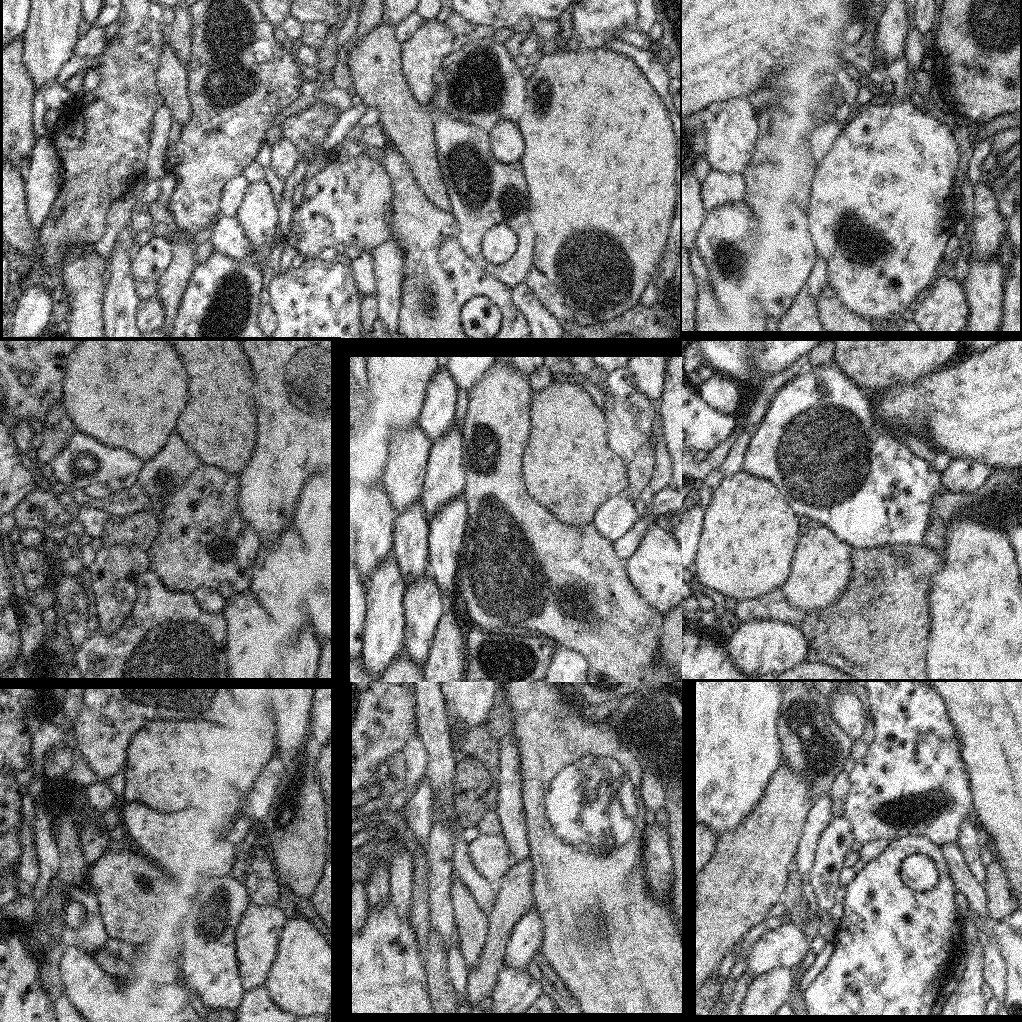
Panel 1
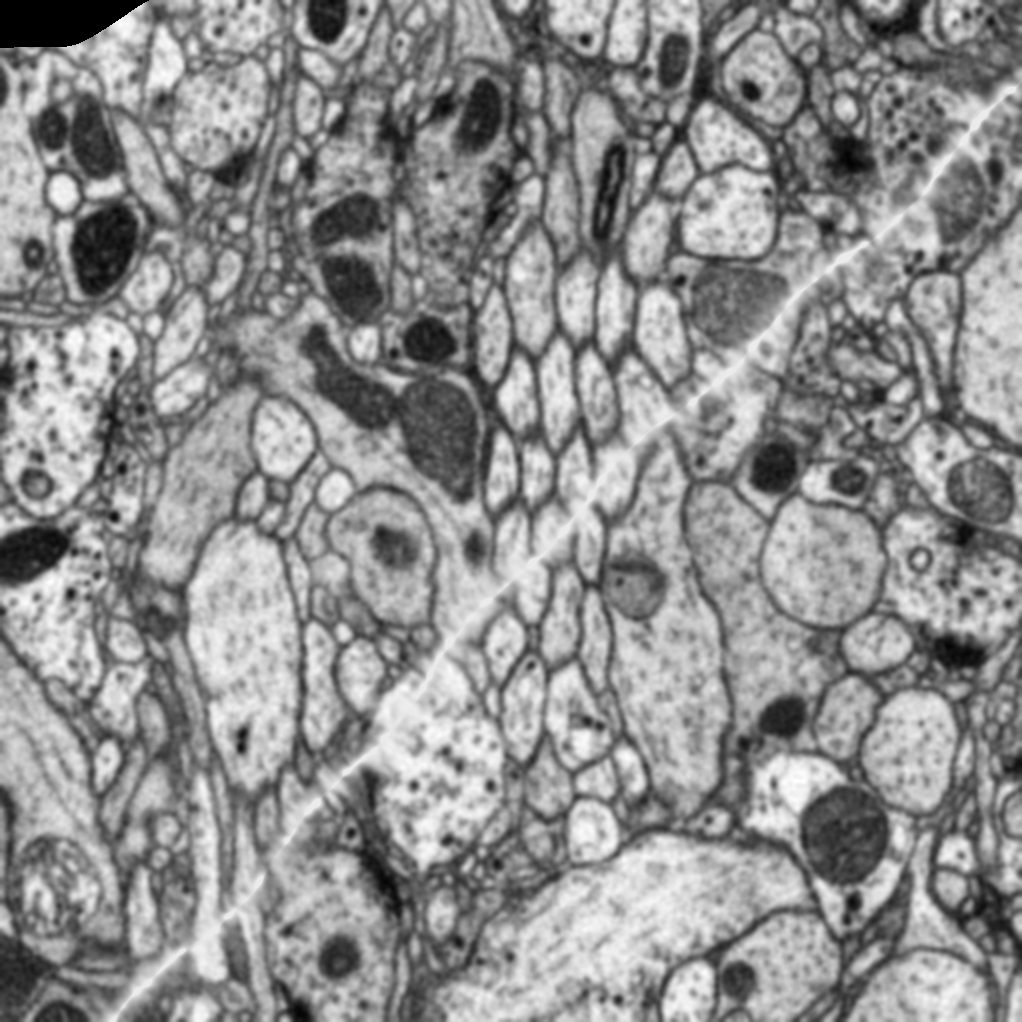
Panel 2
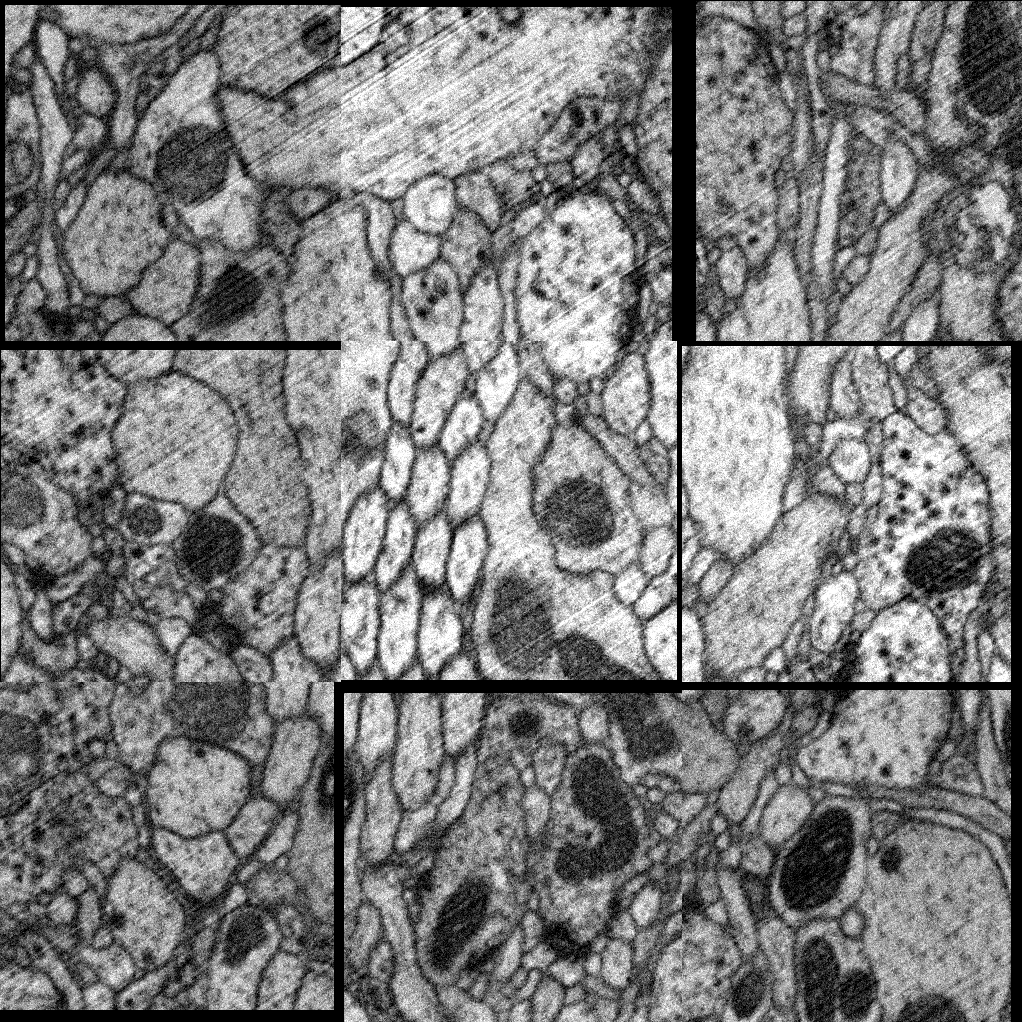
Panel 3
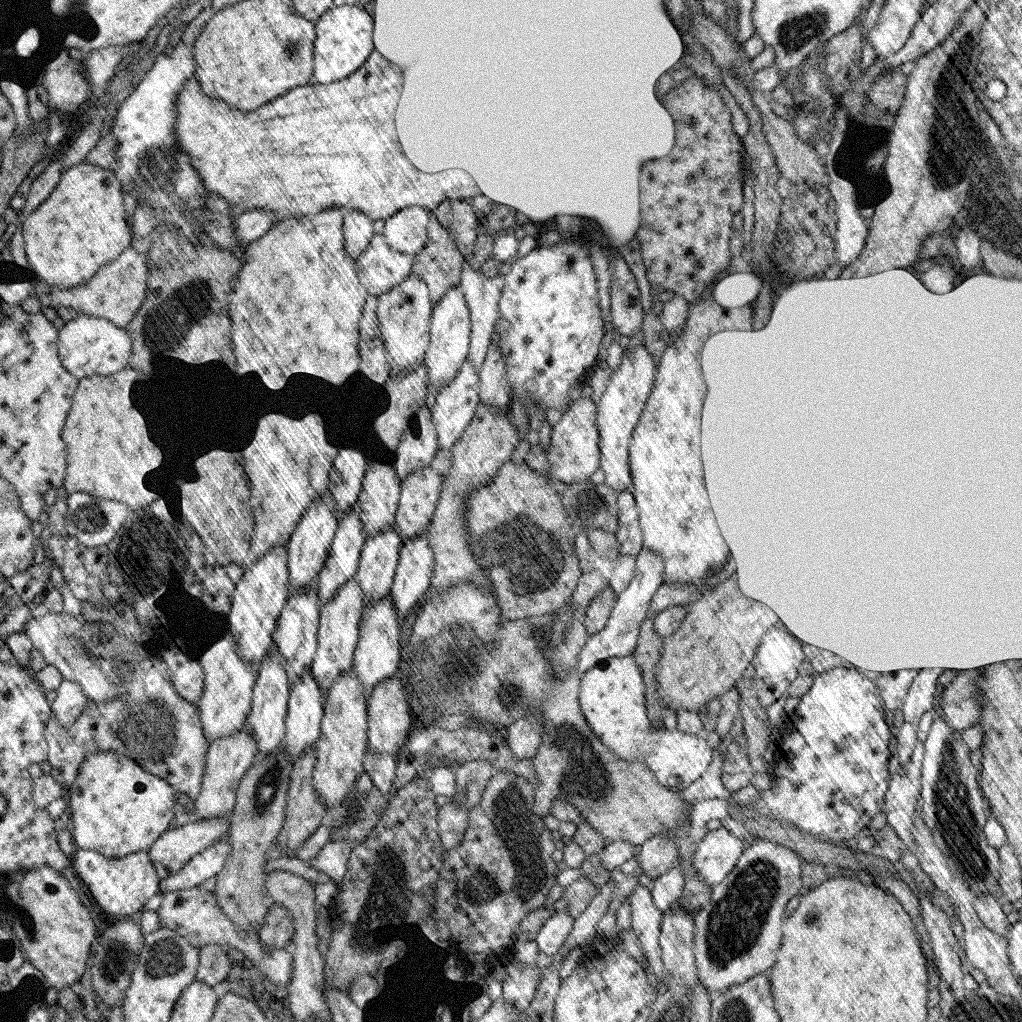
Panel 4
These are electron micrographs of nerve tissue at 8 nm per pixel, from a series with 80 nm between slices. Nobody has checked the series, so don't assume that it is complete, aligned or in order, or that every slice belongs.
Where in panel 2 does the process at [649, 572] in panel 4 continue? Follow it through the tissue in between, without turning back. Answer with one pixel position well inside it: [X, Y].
[302, 490]

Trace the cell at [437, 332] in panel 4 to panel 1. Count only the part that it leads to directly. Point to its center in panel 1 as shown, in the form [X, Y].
[792, 252]

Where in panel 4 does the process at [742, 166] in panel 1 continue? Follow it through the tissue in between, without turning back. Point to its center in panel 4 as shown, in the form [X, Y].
[407, 231]

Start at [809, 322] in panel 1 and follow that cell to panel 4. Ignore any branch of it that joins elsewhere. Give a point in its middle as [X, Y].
[454, 408]

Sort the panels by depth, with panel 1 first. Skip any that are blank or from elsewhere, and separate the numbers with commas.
1, 2, 3, 4

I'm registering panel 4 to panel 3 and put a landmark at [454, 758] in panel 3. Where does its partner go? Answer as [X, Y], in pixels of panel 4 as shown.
[374, 778]

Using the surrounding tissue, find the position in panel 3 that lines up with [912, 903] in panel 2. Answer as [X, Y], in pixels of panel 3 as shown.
[137, 89]

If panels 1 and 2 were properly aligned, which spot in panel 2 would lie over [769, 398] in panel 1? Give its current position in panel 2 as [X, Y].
[900, 886]

